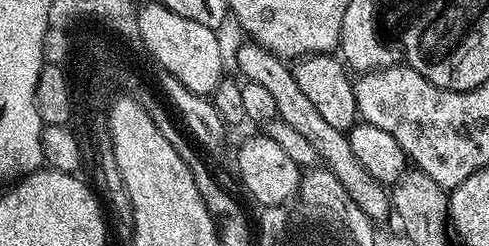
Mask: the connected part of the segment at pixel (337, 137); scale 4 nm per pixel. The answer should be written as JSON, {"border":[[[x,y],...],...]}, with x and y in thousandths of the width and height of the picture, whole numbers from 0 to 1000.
{"border":[[[501,163],[501,175],[485,203],[485,268],[493,280],[495,309],[491,305],[491,313],[501,333],[538,341],[538,358],[546,358],[546,374],[554,374],[554,394],[562,407],[566,476],[577,480],[587,504],[595,504],[595,520],[609,528],[636,581],[642,630],[654,654],[656,642],[665,654],[658,659],[663,687],[675,691],[685,715],[685,732],[693,732],[693,748],[701,748],[701,764],[710,764],[710,797],[718,797],[718,813],[726,813],[726,829],[734,829],[734,846],[742,846],[742,862],[751,862],[751,878],[765,894],[787,886],[793,870],[798,882],[798,776],[781,744],[767,736],[759,699],[751,699],[751,683],[742,683],[742,667],[734,667],[734,634],[726,634],[726,618],[718,618],[712,541],[669,504],[665,476],[636,427],[636,407],[628,407],[628,386],[611,358],[611,341],[603,341],[597,280],[575,236],[530,175]]]}

